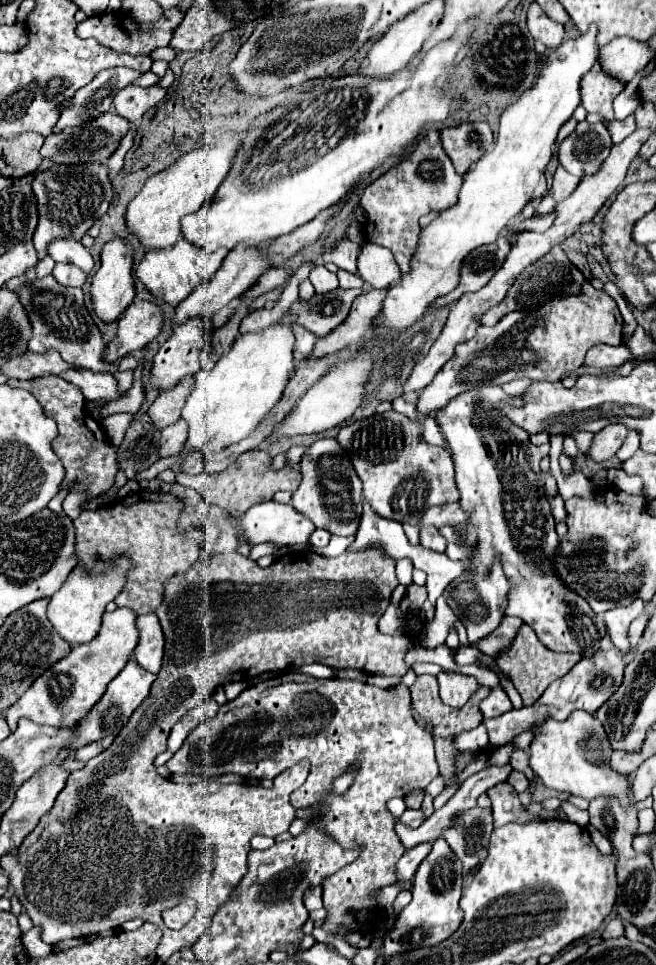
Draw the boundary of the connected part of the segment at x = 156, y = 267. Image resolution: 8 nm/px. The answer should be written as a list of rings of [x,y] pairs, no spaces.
[[[178,239],[168,249],[148,251],[146,257],[142,259],[142,263],[136,269],[136,279],[144,285],[144,289],[154,299],[160,299],[160,301],[176,307],[196,287],[204,285],[206,281],[210,281],[216,275],[216,271],[220,269],[220,265],[222,265],[222,261],[224,261],[226,255],[228,255],[228,249],[224,251],[224,247],[220,247],[214,253],[208,253],[208,251],[202,251],[202,249],[194,247],[192,243],[186,243],[184,239]]]

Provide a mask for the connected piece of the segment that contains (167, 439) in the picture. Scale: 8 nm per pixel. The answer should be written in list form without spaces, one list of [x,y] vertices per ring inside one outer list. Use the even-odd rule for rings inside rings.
[[[178,421],[162,431],[162,439],[160,439],[160,447],[158,447],[158,455],[162,459],[172,457],[182,451],[182,447],[186,443],[186,433],[188,433],[188,427],[184,427],[184,425],[186,425],[184,421]]]

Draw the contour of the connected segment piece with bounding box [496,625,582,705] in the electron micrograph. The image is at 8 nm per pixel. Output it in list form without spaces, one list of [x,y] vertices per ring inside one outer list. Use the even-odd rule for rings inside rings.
[[[522,625],[522,629],[518,631],[518,635],[516,635],[516,639],[512,643],[512,649],[510,651],[504,651],[496,659],[496,663],[500,665],[500,669],[504,673],[508,673],[510,681],[516,685],[518,693],[522,695],[524,705],[532,705],[536,699],[540,699],[540,695],[546,691],[546,687],[552,681],[564,677],[580,659],[582,659],[580,653],[556,653],[556,651],[550,651],[548,647],[544,647],[540,643],[540,639],[532,631],[532,627]]]

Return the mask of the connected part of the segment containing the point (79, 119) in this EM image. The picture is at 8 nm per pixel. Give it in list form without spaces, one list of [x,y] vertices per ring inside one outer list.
[[[112,67],[100,71],[92,83],[76,91],[72,103],[62,111],[52,133],[60,133],[66,127],[80,127],[82,123],[100,117],[110,109],[110,99],[114,99],[112,95],[130,85],[140,75],[142,75],[140,71],[128,67]]]

